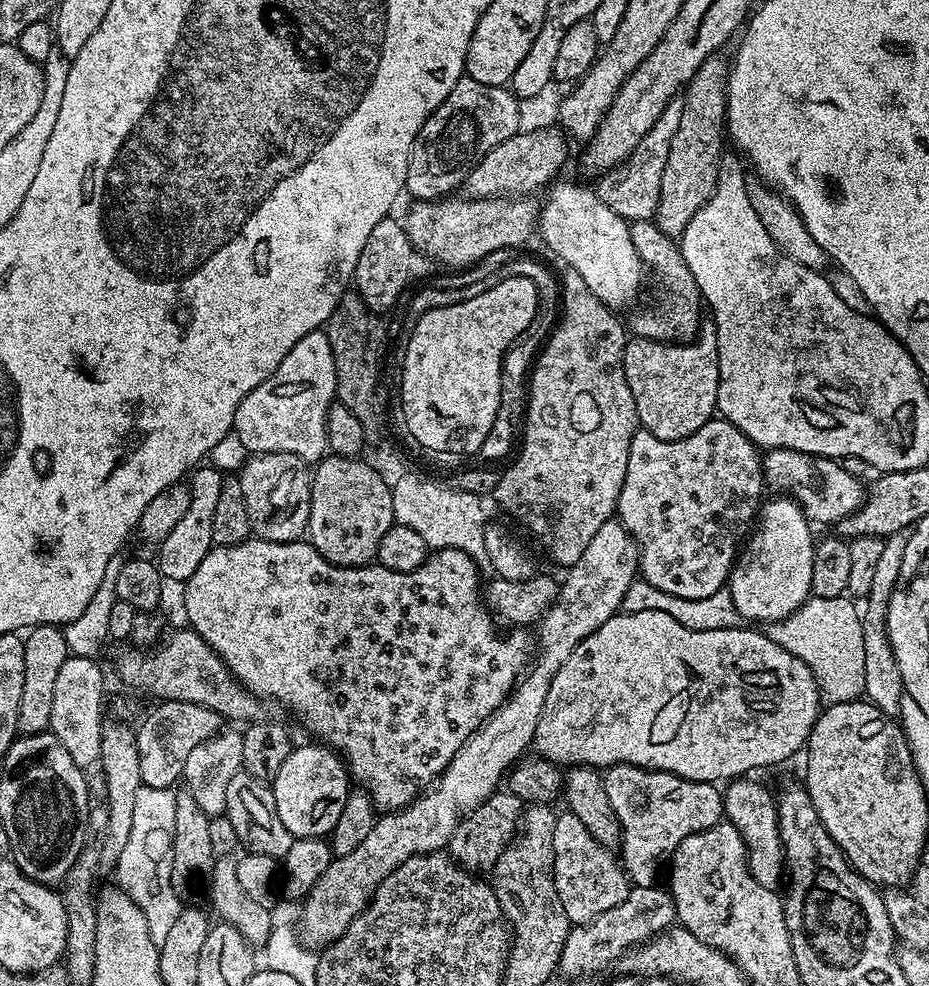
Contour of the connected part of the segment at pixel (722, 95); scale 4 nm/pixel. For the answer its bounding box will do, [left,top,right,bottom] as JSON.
[654,58,728,238]

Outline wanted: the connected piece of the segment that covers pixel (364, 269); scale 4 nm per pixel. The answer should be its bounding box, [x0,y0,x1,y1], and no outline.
[354,218,414,314]

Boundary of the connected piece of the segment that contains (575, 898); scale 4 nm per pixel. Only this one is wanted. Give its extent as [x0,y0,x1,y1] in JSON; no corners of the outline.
[554,811,630,924]

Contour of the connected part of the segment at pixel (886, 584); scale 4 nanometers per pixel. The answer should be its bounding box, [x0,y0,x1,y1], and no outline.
[862,532,908,717]

